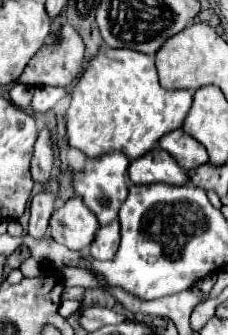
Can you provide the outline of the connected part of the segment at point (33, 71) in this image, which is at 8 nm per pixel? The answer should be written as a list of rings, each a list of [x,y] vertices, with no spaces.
[[[64,23],[60,43],[52,45],[52,49],[42,47],[30,59],[18,81],[32,87],[46,85],[64,87],[84,71],[82,65],[84,65],[84,43],[76,29],[70,23]]]

